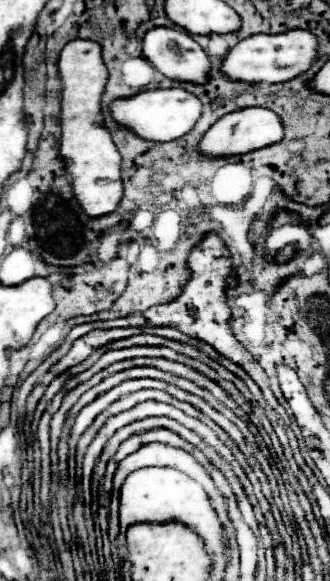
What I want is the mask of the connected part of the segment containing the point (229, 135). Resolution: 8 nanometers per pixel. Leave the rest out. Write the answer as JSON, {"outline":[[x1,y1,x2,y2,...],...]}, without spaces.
{"outline":[[247,107,247,109,239,109,233,113,223,115,199,141,197,151,203,157,211,157,211,159,219,159,219,157,233,157,233,155,245,155,251,151,257,151,261,147,273,145,277,141,283,139,283,125,279,121,279,117,263,107]]}

